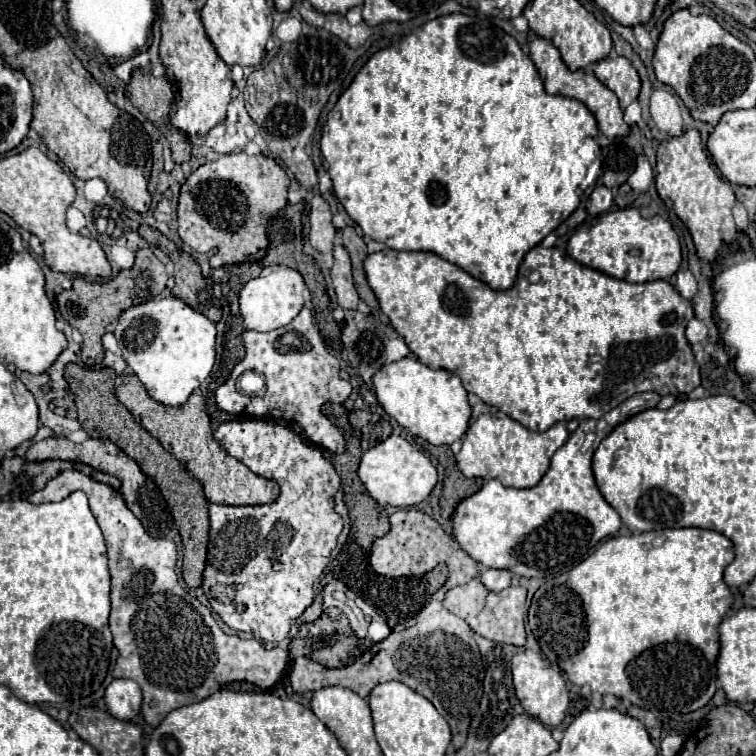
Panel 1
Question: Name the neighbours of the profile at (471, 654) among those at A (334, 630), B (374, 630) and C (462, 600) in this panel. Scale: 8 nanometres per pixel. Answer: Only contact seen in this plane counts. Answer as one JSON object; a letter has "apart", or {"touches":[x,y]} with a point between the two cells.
{"A":{"touches":[327,666]},"B":{"touches":[383,639]},"C":{"touches":[465,622]}}

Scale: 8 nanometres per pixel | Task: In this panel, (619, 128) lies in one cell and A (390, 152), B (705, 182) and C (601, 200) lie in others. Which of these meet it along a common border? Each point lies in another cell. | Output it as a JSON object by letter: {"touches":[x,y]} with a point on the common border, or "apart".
{"A":{"touches":[561,94]},"B":"apart","C":"apart"}

